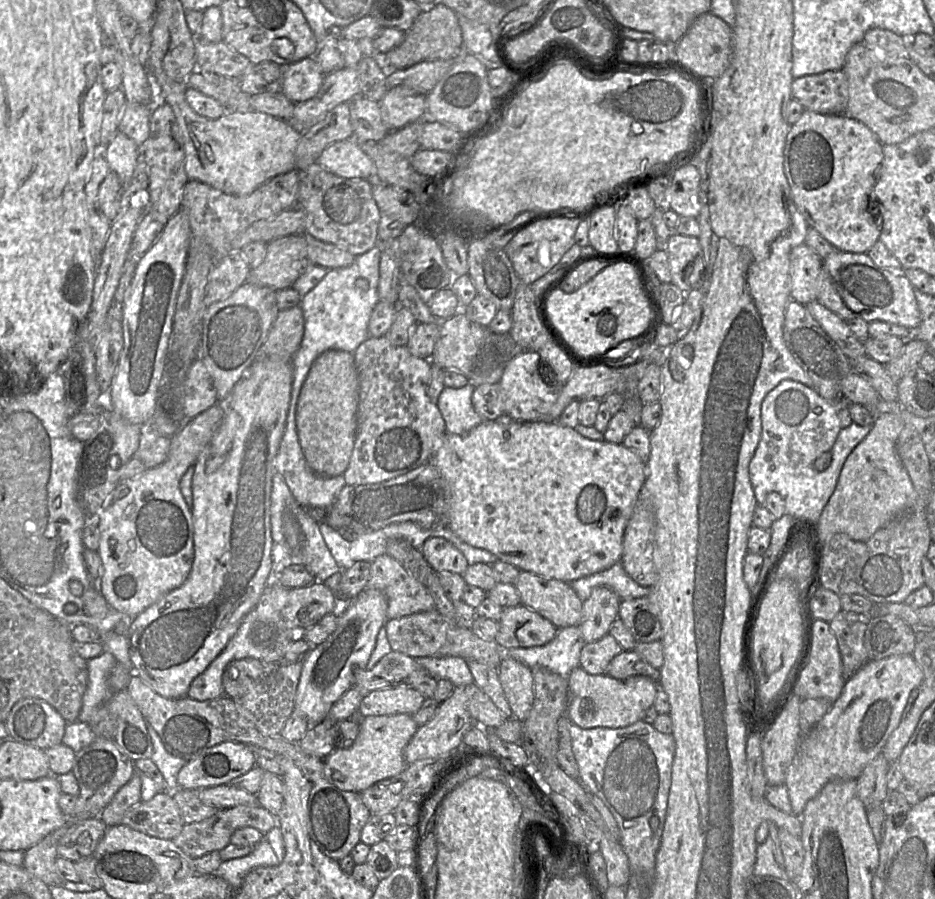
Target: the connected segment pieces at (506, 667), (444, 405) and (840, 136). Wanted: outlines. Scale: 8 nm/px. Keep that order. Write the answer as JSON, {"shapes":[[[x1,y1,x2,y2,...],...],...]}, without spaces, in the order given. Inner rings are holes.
{"shapes":[[[503,653,498,676,513,717,523,723,534,701,532,669]],[[468,383,460,388,445,387,440,393,437,406,449,434,466,434,483,421,472,405,474,390]],[[804,110,799,120,790,127,784,147,784,173,790,186,793,201,799,212,805,218,809,227,817,230,835,249,843,252,867,253,868,250,879,240,882,229,882,213,876,206,876,198,873,193,874,183,878,169,883,160,883,144,876,134,862,122,845,114,820,114]]]}

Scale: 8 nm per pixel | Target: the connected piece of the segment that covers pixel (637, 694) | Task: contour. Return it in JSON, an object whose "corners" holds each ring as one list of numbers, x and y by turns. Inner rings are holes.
{"corners":[[579,665,567,678,568,705,566,715,583,729,595,727,620,728,642,720,643,713,653,706,659,686,653,679,635,675,624,680,607,674,591,675]]}

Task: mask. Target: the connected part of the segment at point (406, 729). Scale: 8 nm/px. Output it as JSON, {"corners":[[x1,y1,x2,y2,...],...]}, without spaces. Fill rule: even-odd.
{"corners":[[409,714,367,716,359,719,358,735,349,748,336,748,324,759,326,779,337,788,344,791,362,792,375,783,396,777,408,766,404,758,404,750,419,725]]}

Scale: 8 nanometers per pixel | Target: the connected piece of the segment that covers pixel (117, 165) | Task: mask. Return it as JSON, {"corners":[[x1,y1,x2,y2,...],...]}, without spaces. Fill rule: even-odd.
{"corners":[[118,130,103,148,102,153,111,171,115,172,124,184,128,184,140,160,139,146]]}

